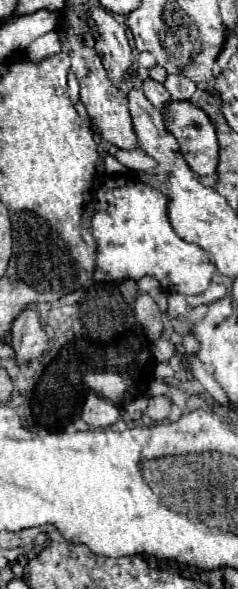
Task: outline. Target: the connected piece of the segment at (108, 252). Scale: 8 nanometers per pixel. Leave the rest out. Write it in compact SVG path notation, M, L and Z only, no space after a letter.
M140 180L114 188L100 188L96 192L92 236L97 242L98 268L116 280L152 276L160 284L168 284L168 288L174 286L176 292L192 296L204 294L216 272L216 266L210 264L200 246L188 244L174 234L166 214L166 198Z

